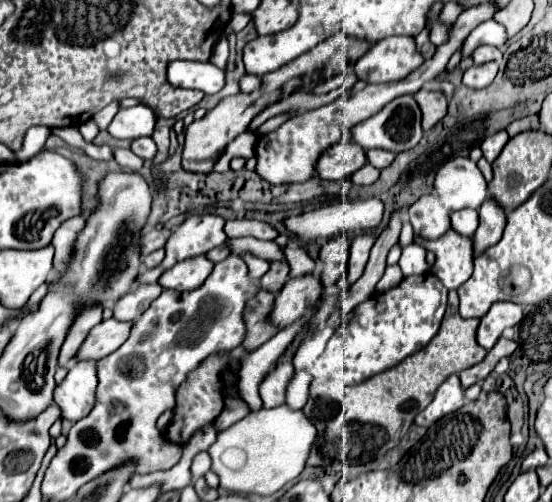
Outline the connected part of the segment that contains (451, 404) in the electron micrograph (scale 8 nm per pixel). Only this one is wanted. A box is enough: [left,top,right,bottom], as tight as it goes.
[415,374,463,426]

